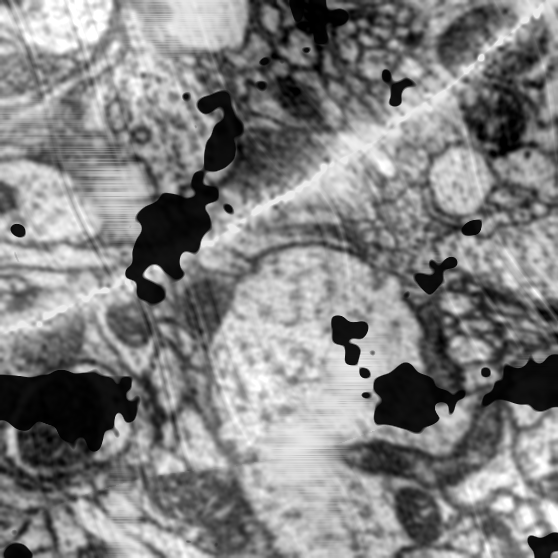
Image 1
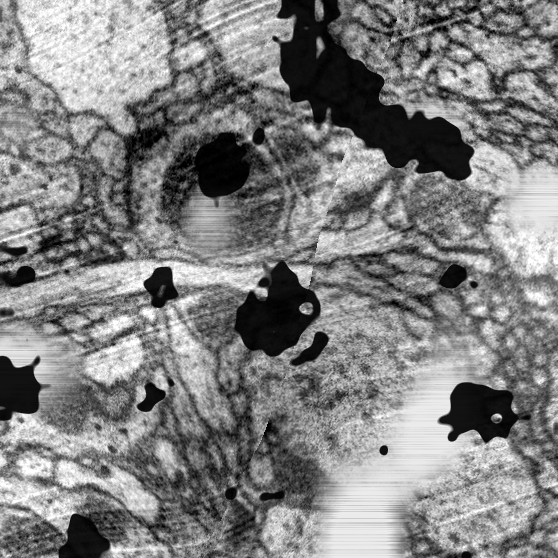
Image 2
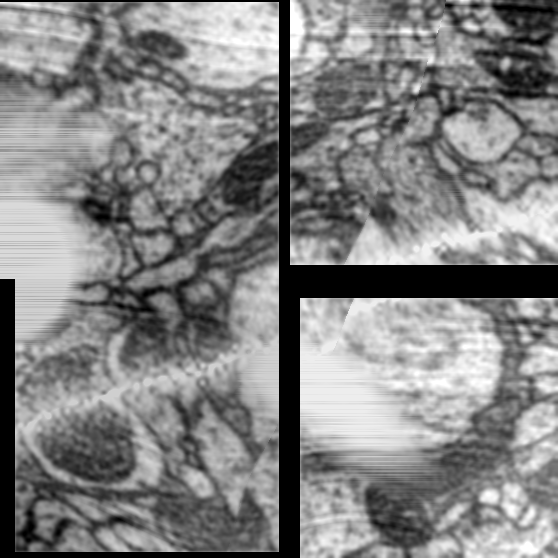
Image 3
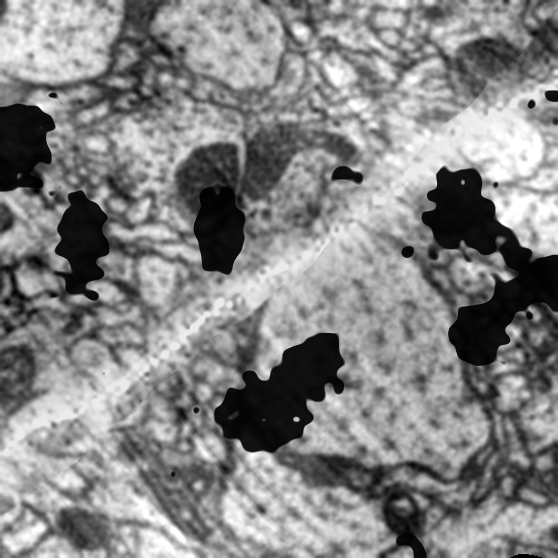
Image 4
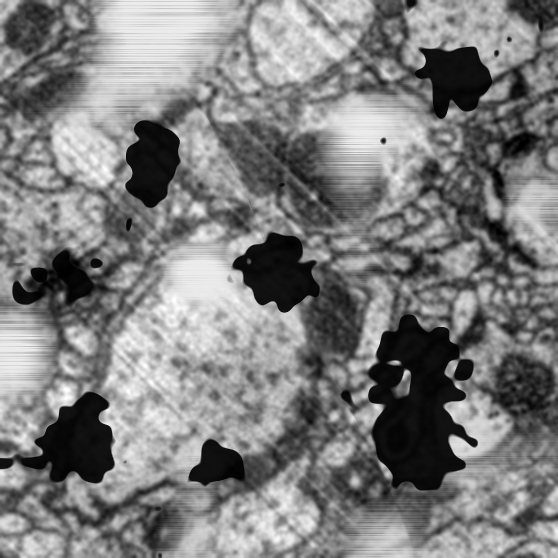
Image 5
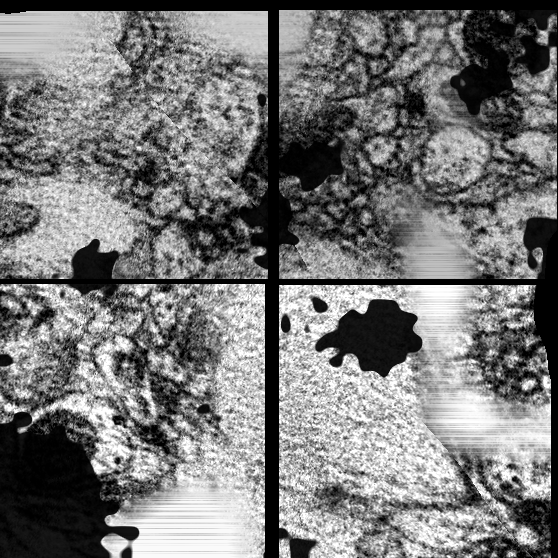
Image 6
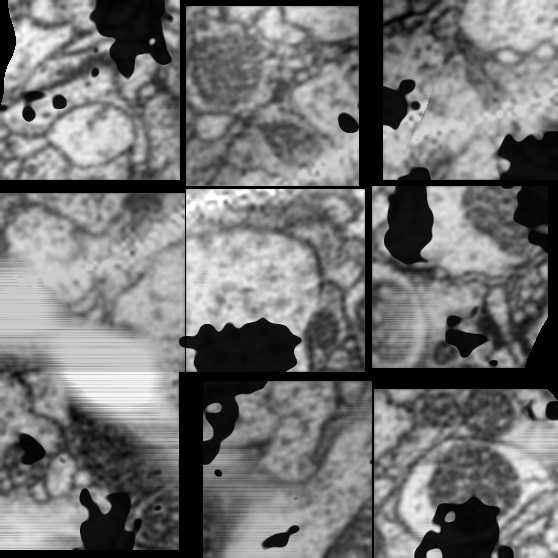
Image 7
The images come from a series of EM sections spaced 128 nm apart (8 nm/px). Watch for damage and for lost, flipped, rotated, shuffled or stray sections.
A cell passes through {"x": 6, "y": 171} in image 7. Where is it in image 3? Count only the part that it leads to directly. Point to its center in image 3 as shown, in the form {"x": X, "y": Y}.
{"x": 551, "y": 167}

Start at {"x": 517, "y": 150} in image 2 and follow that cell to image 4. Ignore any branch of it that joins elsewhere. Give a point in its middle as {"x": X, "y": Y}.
{"x": 556, "y": 153}

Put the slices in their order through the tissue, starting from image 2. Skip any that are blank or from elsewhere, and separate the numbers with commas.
2, 5, 4, 6, 1, 3, 7

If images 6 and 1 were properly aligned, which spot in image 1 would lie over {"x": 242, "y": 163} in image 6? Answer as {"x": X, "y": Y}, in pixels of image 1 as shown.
{"x": 235, "y": 185}

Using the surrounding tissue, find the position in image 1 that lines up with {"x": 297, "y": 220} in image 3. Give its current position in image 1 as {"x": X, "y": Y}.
{"x": 334, "y": 235}

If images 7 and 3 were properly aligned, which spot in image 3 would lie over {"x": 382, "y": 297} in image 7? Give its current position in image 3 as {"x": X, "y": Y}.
{"x": 149, "y": 312}

